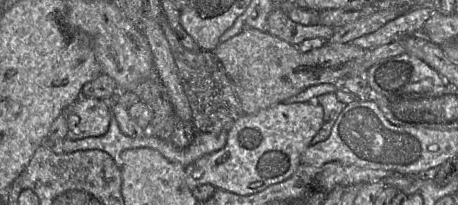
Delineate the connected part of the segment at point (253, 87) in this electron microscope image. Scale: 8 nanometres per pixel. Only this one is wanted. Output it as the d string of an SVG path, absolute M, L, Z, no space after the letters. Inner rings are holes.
M245 28L221 42L214 53L231 79L245 114L253 114L283 102L318 84L337 84L347 77L366 51L352 43L325 44L301 53L292 45L269 32Z

